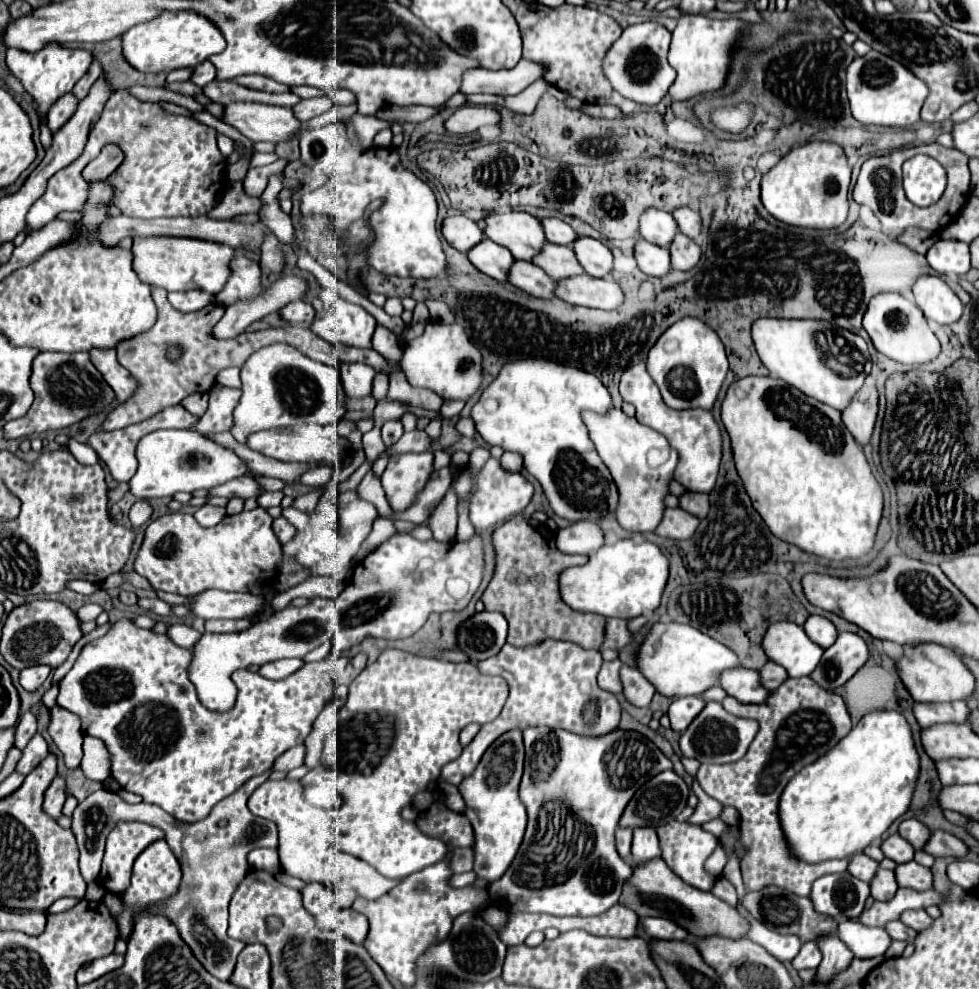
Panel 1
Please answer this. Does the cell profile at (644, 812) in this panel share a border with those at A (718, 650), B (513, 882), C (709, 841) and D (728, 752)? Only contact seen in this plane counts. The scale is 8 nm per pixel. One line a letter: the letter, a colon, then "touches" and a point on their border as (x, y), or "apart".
A: apart
B: touches (638, 789)
C: touches (666, 822)
D: apart

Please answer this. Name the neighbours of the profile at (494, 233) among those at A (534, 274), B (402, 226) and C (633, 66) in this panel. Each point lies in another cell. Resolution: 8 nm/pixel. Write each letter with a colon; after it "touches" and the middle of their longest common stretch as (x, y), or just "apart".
A: touches (524, 260)
B: apart
C: apart

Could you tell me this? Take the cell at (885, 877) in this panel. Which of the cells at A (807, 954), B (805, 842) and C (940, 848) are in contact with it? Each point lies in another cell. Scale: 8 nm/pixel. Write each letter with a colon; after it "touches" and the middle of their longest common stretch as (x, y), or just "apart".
A: apart
B: apart
C: apart

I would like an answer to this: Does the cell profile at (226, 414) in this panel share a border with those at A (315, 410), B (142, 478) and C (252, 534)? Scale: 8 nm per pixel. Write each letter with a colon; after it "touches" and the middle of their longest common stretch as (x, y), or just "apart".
A: touches (234, 408)
B: touches (198, 431)
C: apart

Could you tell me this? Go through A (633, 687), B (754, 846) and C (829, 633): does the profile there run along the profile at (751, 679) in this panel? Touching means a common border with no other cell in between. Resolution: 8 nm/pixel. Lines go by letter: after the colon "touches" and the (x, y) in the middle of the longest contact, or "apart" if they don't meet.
A: apart
B: touches (749, 703)
C: apart

